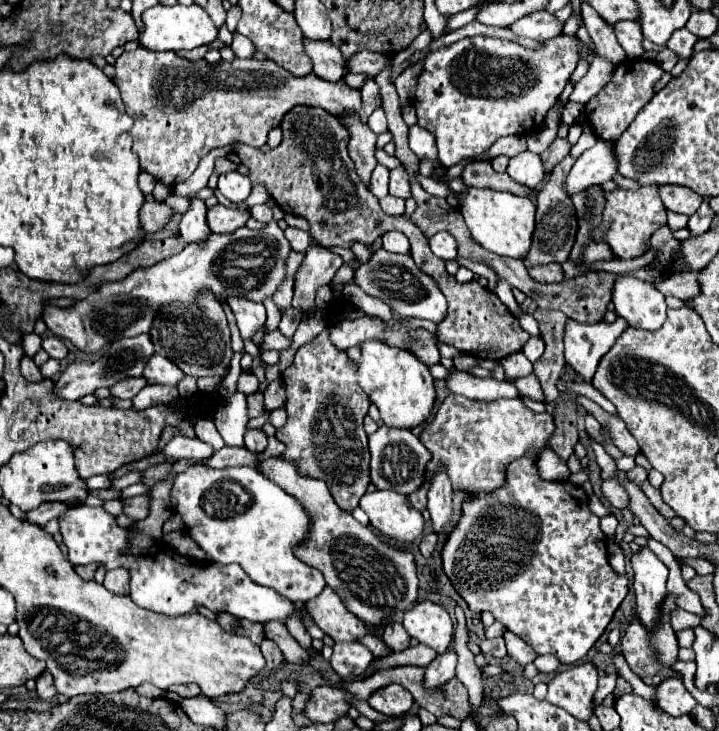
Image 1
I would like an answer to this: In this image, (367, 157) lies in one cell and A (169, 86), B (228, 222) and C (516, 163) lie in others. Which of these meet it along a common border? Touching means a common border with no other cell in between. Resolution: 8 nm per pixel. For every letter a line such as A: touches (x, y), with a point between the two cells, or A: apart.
A: touches (348, 112)
B: apart
C: apart

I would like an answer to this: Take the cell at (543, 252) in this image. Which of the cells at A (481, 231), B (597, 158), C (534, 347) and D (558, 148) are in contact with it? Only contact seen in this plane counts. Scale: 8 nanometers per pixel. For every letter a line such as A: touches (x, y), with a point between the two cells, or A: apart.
A: touches (532, 233)
B: touches (565, 179)
C: apart
D: touches (556, 164)

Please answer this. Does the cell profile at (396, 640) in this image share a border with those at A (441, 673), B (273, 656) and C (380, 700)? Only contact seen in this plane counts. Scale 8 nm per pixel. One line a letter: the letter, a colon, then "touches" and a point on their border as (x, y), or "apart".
A: apart
B: apart
C: apart

